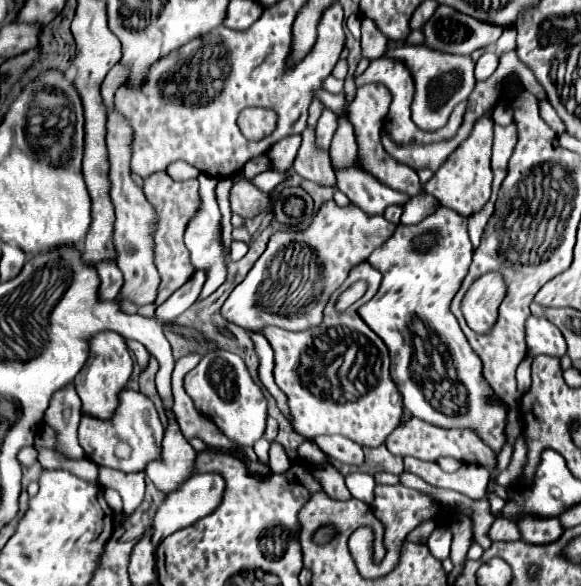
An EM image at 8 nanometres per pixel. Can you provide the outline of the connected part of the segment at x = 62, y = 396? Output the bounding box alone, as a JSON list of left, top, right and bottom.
[45,384,83,458]

